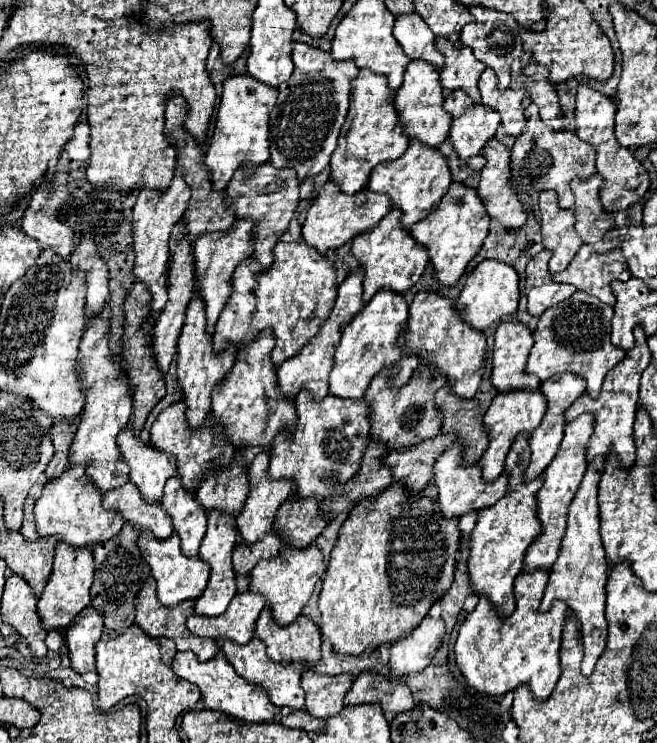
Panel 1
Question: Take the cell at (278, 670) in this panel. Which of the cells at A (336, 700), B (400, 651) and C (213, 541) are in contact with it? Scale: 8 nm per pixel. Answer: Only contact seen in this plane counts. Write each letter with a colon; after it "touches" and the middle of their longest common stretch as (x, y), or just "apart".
A: touches (303, 688)
B: apart
C: apart

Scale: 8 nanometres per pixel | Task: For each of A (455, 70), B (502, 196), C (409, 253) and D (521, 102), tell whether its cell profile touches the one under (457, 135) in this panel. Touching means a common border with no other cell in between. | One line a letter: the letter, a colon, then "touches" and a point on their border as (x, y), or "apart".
A: touches (467, 95)
B: touches (484, 146)
C: apart
D: touches (493, 111)

